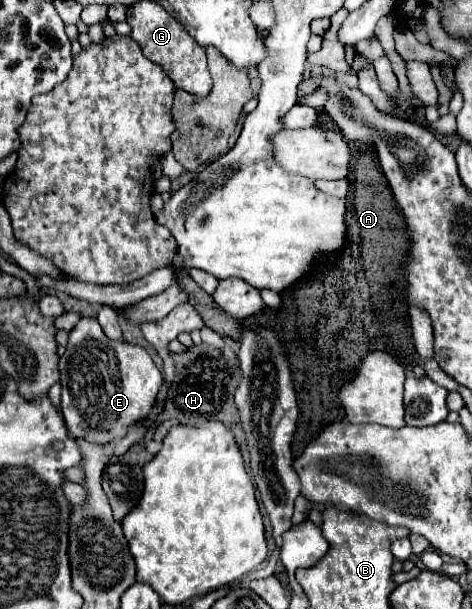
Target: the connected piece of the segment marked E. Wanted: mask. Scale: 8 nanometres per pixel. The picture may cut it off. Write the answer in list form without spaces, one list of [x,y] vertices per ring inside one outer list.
[[[82,317],[70,331],[66,353],[60,357],[60,383],[60,409],[70,435],[104,445],[124,437],[128,427],[148,417],[162,385],[162,373],[142,347],[108,341],[94,317]]]

